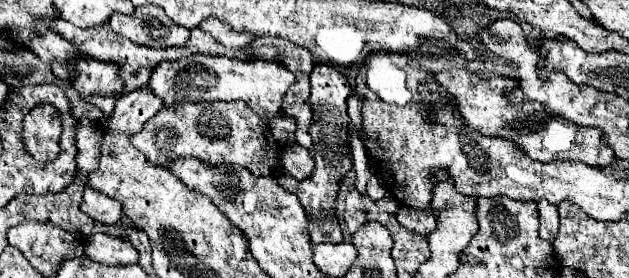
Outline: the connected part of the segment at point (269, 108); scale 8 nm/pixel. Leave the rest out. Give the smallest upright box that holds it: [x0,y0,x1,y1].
[147,56,295,124]

